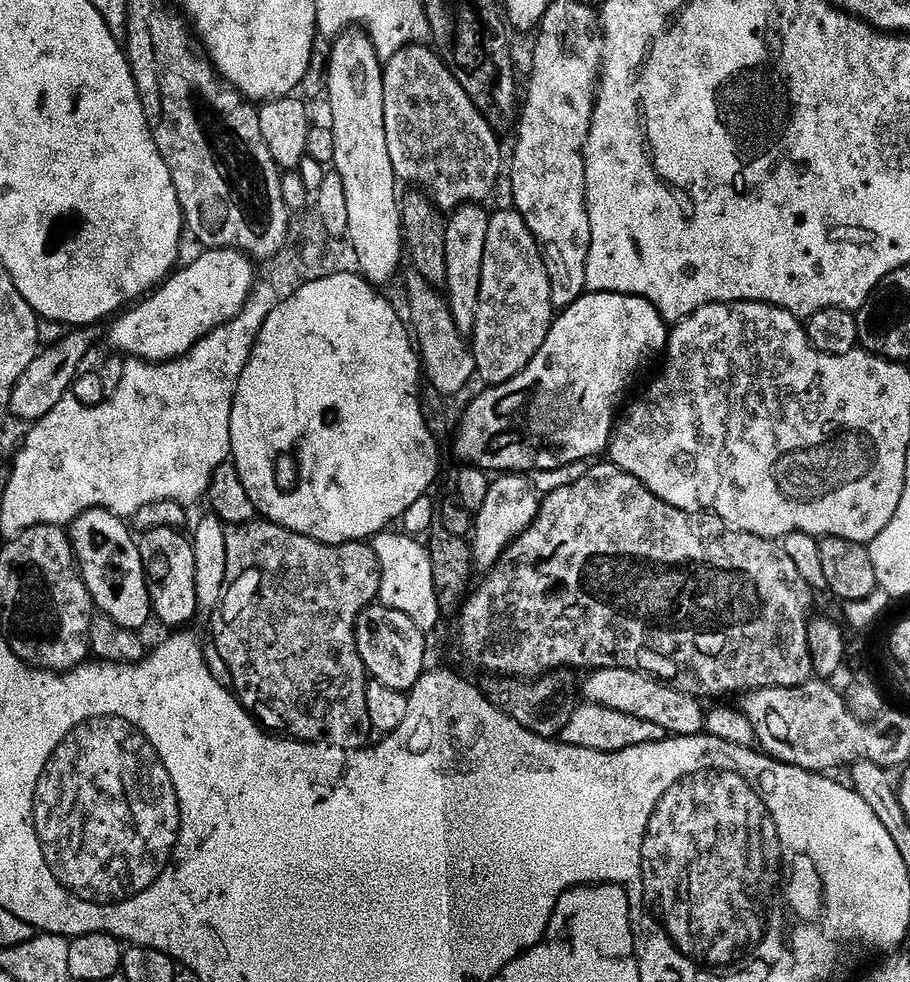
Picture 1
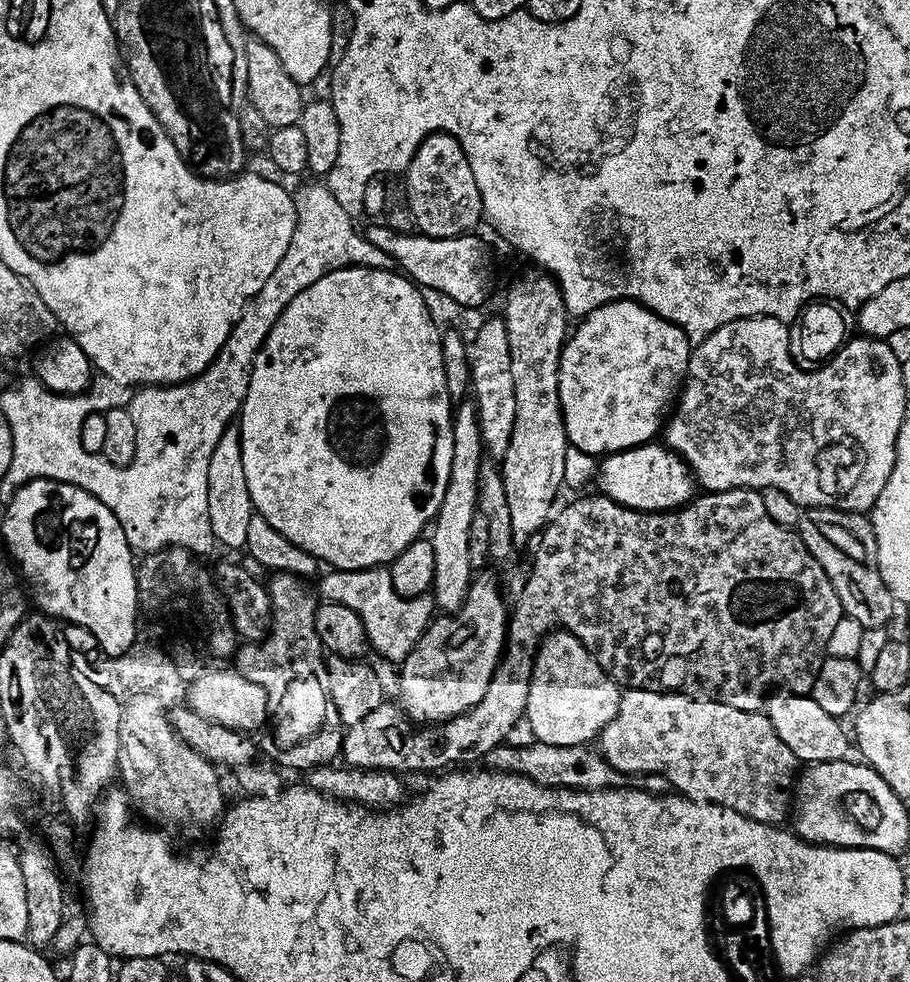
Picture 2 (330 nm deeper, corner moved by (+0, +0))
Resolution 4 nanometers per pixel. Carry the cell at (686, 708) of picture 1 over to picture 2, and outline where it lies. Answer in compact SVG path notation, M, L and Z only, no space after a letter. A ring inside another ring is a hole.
M556 630L541 643L532 668L528 704L540 704L540 712L527 712L531 735L550 746L588 746L618 718L621 685L595 660L588 647L568 630ZM540 688L540 692L536 692ZM544 724L544 728L533 728ZM592 740L592 741L591 741Z

